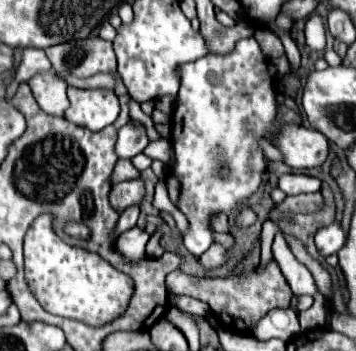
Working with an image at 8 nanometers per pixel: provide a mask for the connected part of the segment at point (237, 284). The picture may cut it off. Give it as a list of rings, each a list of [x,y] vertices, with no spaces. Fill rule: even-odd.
[[[272,262],[264,270],[252,270],[248,274],[244,272],[234,278],[202,278],[200,280],[184,272],[172,272],[166,276],[166,288],[172,294],[188,294],[192,298],[206,302],[212,314],[222,322],[224,328],[232,328],[240,332],[250,332],[254,322],[258,322],[264,314],[268,314],[272,308],[290,306],[290,300],[292,300],[292,290],[276,262]],[[234,320],[244,320],[244,322],[234,322]]]

